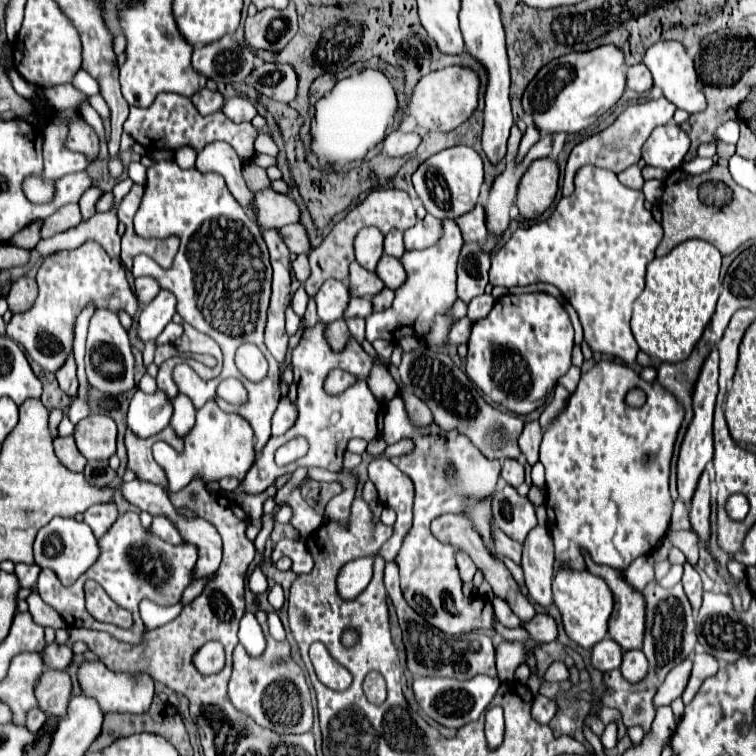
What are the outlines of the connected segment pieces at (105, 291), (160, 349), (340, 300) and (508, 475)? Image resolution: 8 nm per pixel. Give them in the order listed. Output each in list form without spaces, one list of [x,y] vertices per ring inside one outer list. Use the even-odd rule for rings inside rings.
[[[85,242],[75,250],[59,250],[43,258],[37,272],[39,296],[31,310],[15,314],[7,324],[7,336],[19,342],[27,354],[45,370],[61,368],[65,356],[73,348],[73,328],[79,312],[95,300],[97,308],[125,308],[131,316],[137,312],[137,298],[129,288],[125,268],[119,260],[111,260],[97,242]]]
[[[163,344],[163,346],[157,346],[153,362],[155,366],[161,366],[161,364],[163,364],[167,358],[177,356],[177,354],[179,354],[179,352],[175,350],[175,346],[173,346],[173,344]]]
[[[327,280],[315,294],[315,302],[321,322],[335,322],[349,304],[349,290],[341,280]]]
[[[503,460],[501,478],[503,478],[509,486],[517,488],[517,486],[521,486],[523,480],[525,480],[525,468],[523,468],[517,460]]]

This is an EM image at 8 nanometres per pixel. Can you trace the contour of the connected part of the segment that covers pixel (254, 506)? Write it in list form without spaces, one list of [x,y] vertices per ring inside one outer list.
[[[273,484],[268,489],[258,495],[244,494],[244,497],[236,499],[237,504],[243,508],[251,520],[257,520],[263,516],[263,505],[269,497],[274,497],[277,492],[276,485]]]

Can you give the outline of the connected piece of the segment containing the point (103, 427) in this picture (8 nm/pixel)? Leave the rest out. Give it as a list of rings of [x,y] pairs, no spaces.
[[[89,414],[75,426],[73,438],[87,460],[107,460],[115,454],[117,426],[105,414]]]

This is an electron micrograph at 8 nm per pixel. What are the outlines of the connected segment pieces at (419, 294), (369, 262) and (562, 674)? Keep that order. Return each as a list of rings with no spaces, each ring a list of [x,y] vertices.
[[[443,220],[443,234],[433,244],[431,248],[425,250],[411,250],[405,252],[399,260],[407,272],[405,282],[395,290],[395,300],[393,304],[383,310],[369,314],[365,318],[365,330],[367,330],[367,340],[373,342],[377,338],[383,338],[387,342],[397,344],[405,336],[417,336],[417,338],[427,338],[431,332],[431,326],[435,322],[435,316],[447,316],[453,300],[457,300],[455,294],[455,270],[457,270],[457,260],[461,252],[461,230],[455,220]]]
[[[363,228],[353,240],[355,260],[369,272],[373,272],[373,268],[377,268],[377,260],[383,254],[381,240],[383,240],[383,234],[377,232],[377,228]]]
[[[563,662],[551,664],[544,675],[544,680],[547,682],[557,682],[557,680],[567,680],[567,678],[569,678],[569,672]]]

